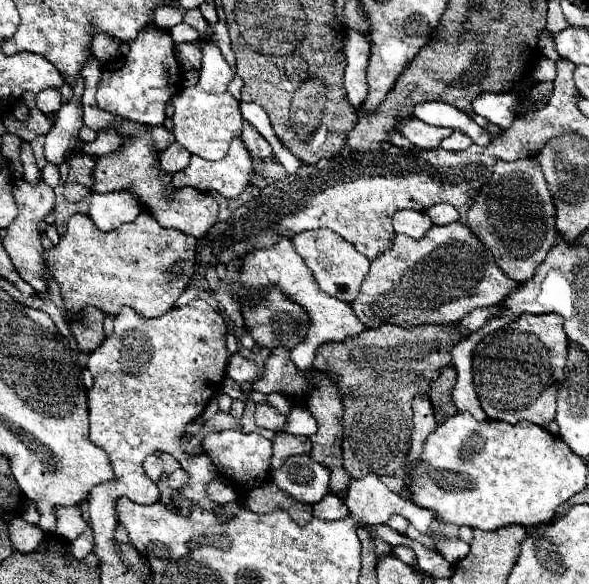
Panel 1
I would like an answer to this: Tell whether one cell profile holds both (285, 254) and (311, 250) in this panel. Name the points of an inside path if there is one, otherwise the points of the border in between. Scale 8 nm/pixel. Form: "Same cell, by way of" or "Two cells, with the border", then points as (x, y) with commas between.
Two cells, with the border (291, 240), (295, 251), (303, 258), (307, 267), (313, 272), (319, 289), (335, 299), (351, 304)

